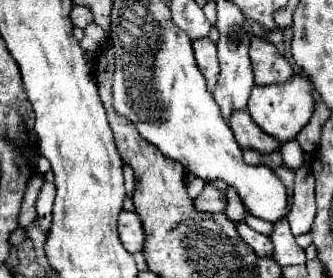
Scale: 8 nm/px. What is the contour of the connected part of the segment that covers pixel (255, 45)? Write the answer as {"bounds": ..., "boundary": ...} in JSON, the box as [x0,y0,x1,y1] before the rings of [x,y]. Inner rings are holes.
{"bounds":[249,38,293,86],"boundary":[[[251,38],[249,46],[249,58],[253,64],[255,84],[269,86],[269,84],[285,84],[293,76],[291,64],[277,52],[277,48],[263,40],[263,38]]]}

